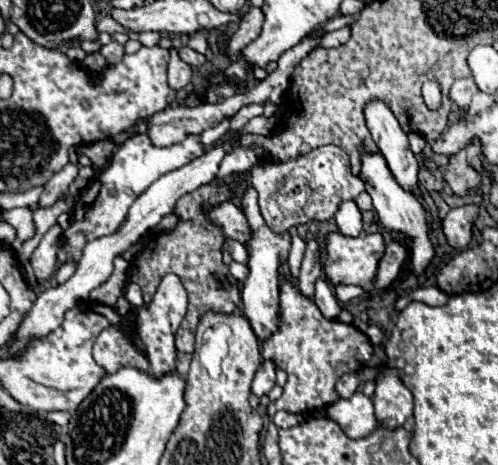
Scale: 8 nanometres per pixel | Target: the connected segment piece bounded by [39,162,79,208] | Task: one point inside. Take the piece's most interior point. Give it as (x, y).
(60, 181)

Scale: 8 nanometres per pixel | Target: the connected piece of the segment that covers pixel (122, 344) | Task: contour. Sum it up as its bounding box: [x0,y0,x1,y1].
[93,310,149,374]

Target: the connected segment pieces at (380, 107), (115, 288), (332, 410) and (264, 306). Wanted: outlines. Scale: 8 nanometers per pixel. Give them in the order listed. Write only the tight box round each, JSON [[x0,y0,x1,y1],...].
[[365,102,419,192],[91,256,129,306],[327,392,379,438],[241,184,291,340]]

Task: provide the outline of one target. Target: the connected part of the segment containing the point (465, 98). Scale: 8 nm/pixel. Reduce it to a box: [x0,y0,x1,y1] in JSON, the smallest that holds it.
[449,78,479,112]

